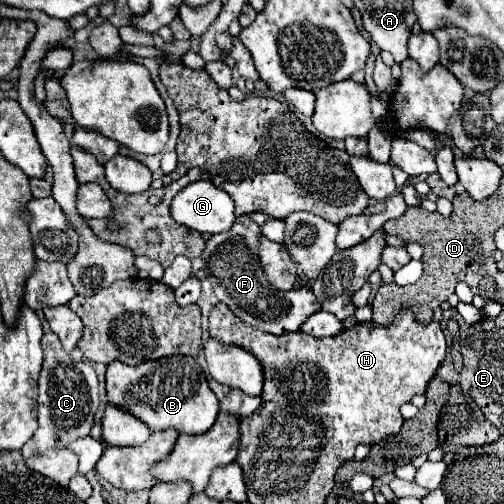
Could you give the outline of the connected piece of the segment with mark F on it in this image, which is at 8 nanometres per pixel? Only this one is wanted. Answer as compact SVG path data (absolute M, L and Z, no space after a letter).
M248 216L236 218L236 226L232 226L230 232L216 234L206 242L204 270L208 274L208 280L212 282L216 298L224 302L240 318L240 322L276 336L296 332L312 314L322 310L320 302L310 288L280 292L276 286L266 282L258 254L260 236L262 230L256 222L252 222Z

